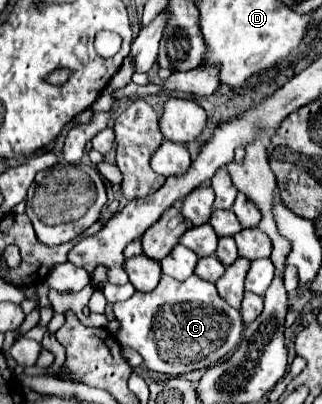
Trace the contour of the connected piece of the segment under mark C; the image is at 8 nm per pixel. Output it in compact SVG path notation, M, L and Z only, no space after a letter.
M161 275L153 291L135 291L131 299L115 303L113 311L121 321L117 341L121 341L123 347L135 349L149 369L165 375L181 375L211 367L239 345L243 333L241 313L219 297L215 285L197 275L185 281Z

